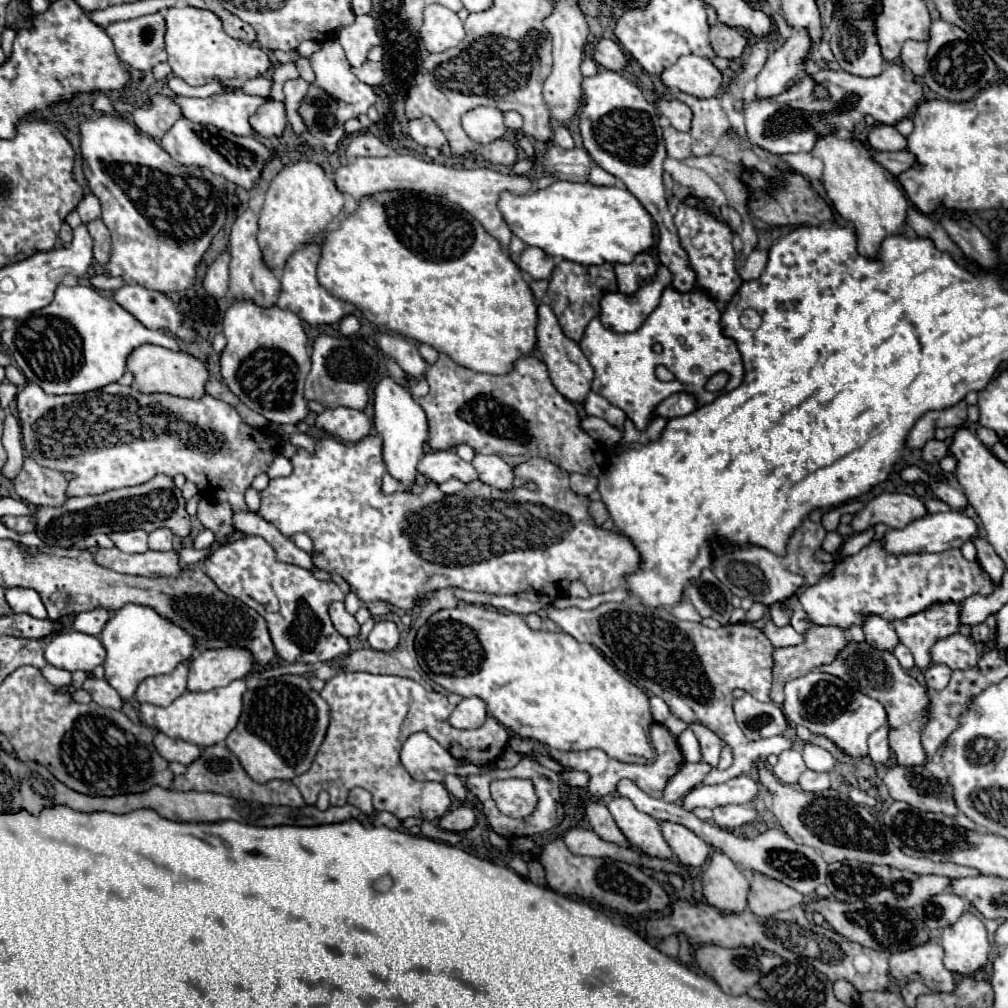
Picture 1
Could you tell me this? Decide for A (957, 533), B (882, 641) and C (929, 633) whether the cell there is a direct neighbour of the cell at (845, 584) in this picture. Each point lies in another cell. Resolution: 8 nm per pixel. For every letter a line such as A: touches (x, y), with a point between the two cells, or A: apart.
A: touches (915, 552)
B: touches (876, 614)
C: touches (925, 608)

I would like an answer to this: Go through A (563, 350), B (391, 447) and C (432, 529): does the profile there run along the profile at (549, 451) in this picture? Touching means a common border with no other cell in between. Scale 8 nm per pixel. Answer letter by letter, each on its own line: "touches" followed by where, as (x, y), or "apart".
A: touches (554, 384)
B: touches (426, 418)
C: touches (545, 459)

